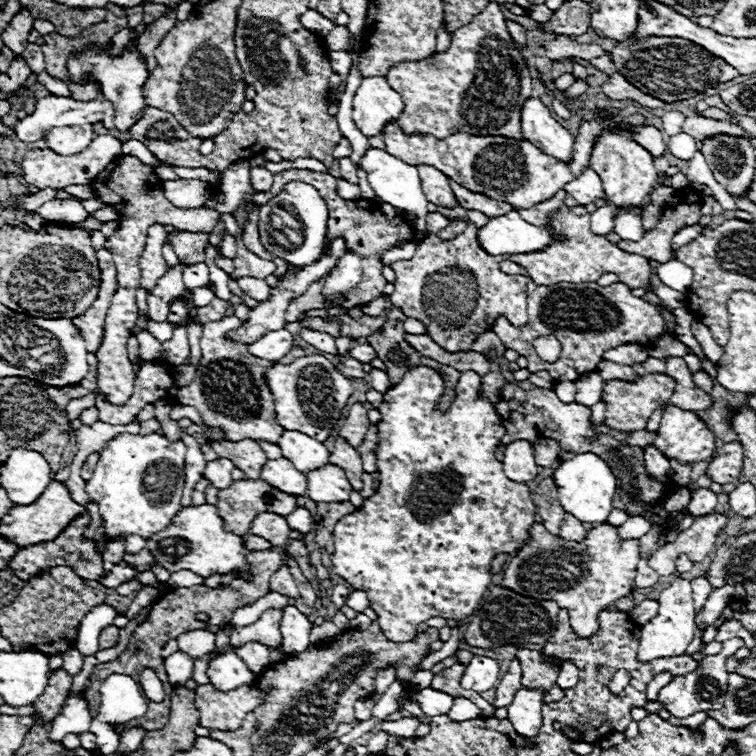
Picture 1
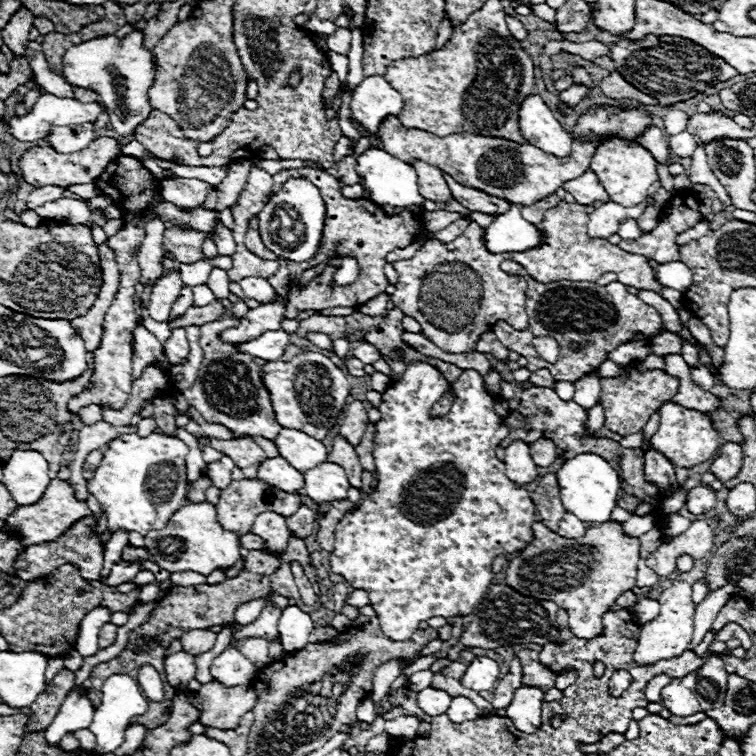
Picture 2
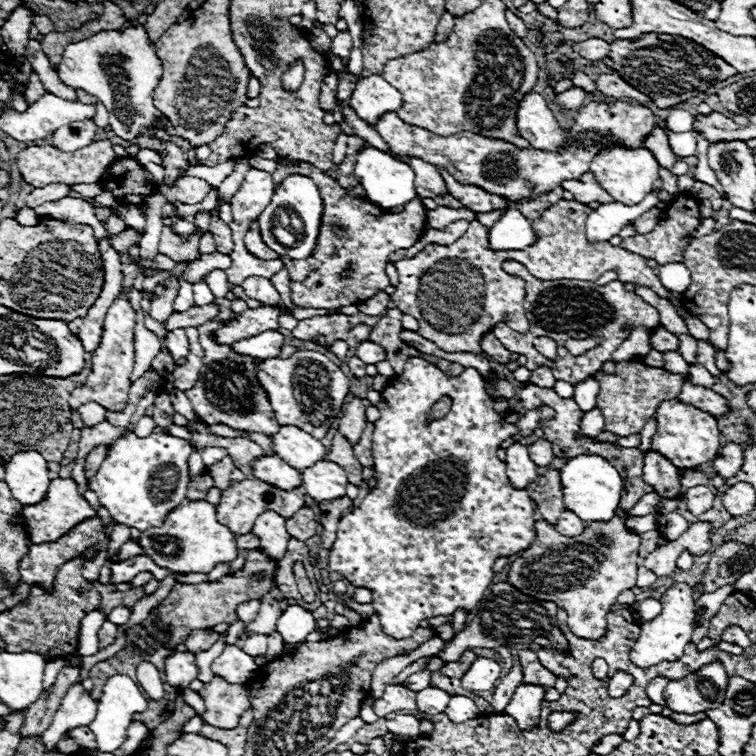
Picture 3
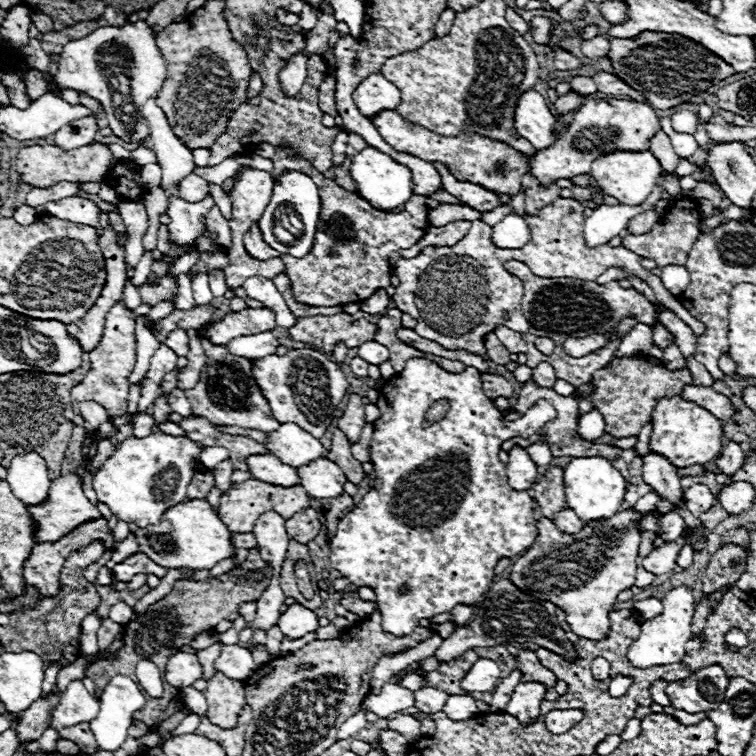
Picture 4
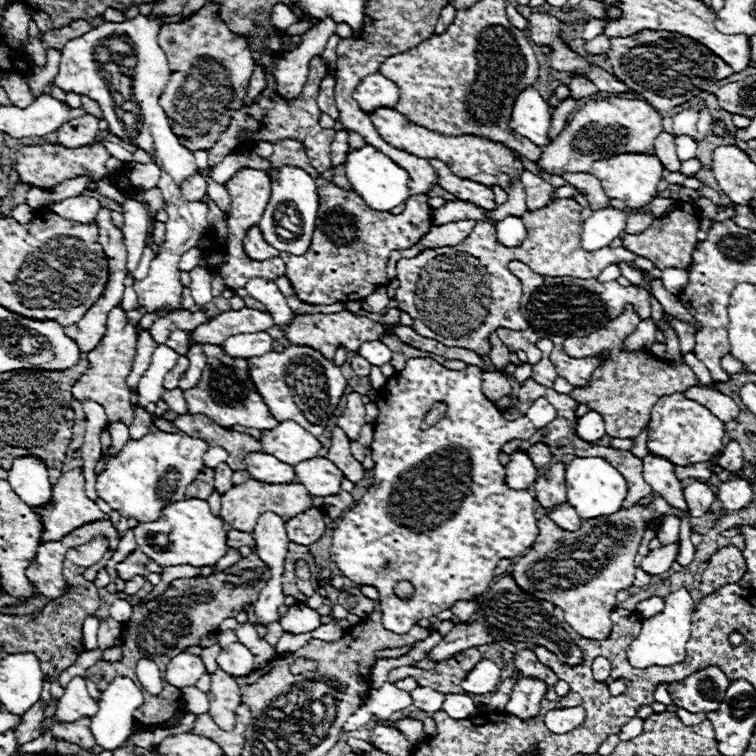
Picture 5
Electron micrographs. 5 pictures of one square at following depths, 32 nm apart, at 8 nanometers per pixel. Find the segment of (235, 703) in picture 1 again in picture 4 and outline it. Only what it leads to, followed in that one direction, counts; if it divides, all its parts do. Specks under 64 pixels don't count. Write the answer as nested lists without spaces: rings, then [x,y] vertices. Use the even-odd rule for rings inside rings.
[[[216,672],[210,678],[208,690],[204,694],[208,702],[206,716],[210,718],[210,722],[214,722],[216,726],[224,730],[236,727],[238,712],[242,706],[246,706],[242,686],[226,678],[222,672]]]

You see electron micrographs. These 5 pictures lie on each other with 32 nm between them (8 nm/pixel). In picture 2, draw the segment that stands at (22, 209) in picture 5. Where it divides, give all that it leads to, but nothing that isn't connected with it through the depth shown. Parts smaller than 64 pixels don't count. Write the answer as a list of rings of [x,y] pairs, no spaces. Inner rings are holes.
[[[25,209],[20,215],[20,223],[31,228],[38,227],[42,220],[35,211],[29,209]]]

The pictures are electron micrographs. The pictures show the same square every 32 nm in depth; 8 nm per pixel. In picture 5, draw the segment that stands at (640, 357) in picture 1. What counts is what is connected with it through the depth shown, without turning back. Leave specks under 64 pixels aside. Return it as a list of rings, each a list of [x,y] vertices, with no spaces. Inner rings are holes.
[[[652,318],[648,320],[642,320],[638,330],[628,338],[626,346],[632,350],[632,348],[650,348],[652,344],[656,342],[656,322]]]

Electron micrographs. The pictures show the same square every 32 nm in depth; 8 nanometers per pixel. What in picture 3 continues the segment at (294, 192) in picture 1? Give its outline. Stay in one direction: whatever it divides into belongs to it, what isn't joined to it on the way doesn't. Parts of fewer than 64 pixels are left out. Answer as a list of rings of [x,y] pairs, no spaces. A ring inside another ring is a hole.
[[[290,174],[276,190],[274,190],[274,196],[270,200],[270,204],[264,208],[264,212],[260,214],[258,218],[258,224],[260,224],[260,232],[262,232],[262,238],[266,242],[268,248],[276,250],[280,256],[290,256],[294,260],[300,260],[300,258],[306,258],[312,254],[314,246],[316,246],[316,238],[318,238],[318,228],[320,228],[320,216],[322,216],[322,198],[320,198],[320,192],[316,188],[316,184],[308,178],[308,176],[300,176],[300,174]],[[278,206],[290,206],[294,208],[294,212],[304,220],[306,224],[306,232],[304,232],[304,238],[300,242],[296,242],[296,246],[282,246],[280,242],[276,242],[270,226],[272,226],[272,218],[274,218],[274,208]]]

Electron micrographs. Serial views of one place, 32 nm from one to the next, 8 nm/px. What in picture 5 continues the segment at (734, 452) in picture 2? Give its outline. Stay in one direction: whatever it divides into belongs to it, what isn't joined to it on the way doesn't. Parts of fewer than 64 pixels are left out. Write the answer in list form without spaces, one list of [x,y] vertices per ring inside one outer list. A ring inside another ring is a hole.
[[[730,440],[724,448],[722,448],[722,456],[718,458],[718,466],[736,472],[744,466],[744,456],[742,456],[742,448],[736,440]]]

